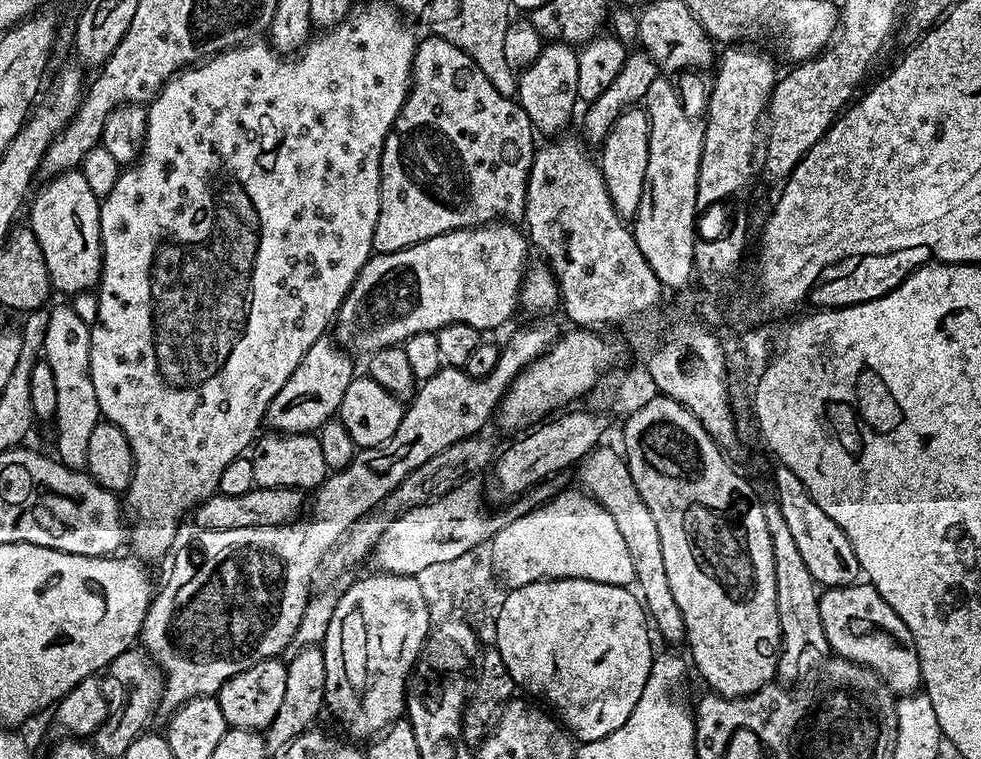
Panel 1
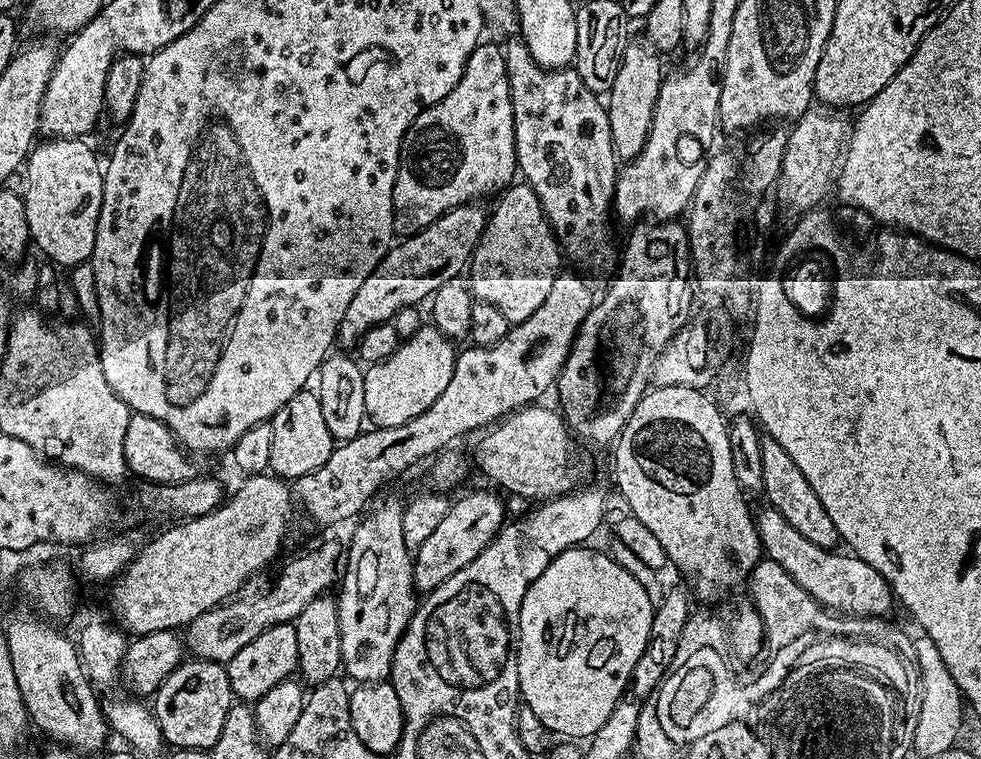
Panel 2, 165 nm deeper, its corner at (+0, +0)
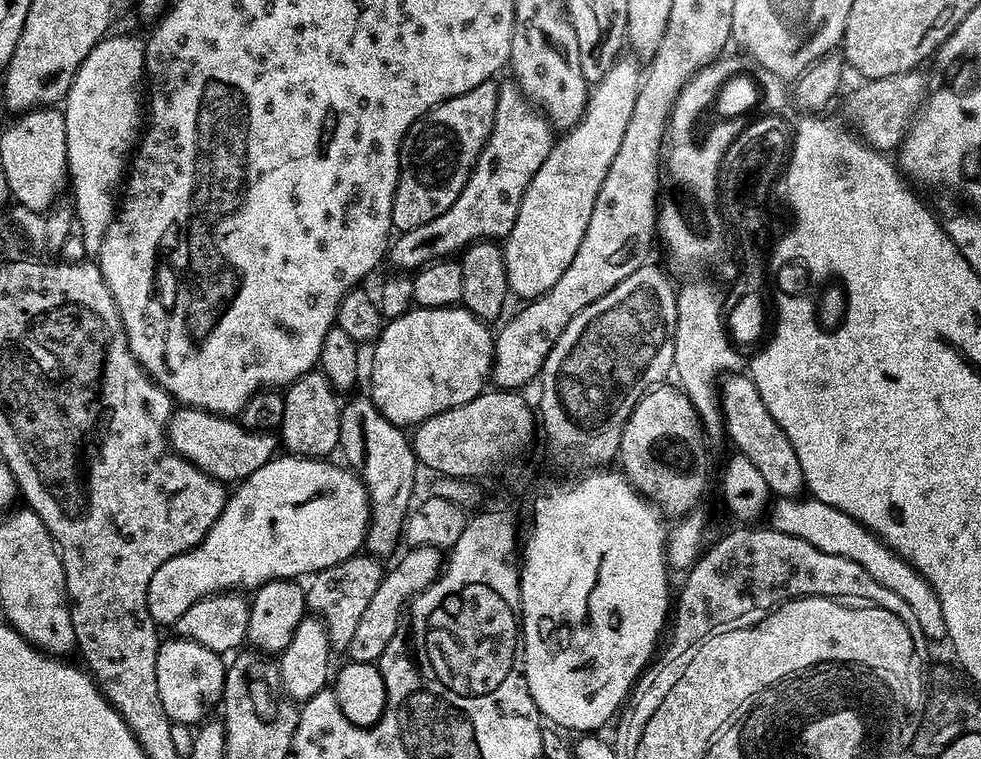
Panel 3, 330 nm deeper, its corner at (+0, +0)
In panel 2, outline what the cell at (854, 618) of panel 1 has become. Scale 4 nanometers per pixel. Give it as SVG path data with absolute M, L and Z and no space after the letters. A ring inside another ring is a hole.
M775 510L767 511L755 517L763 555L780 564L816 604L849 617L884 618L889 615L887 612L894 605L892 587L884 581L882 574L878 574L878 570L874 570L874 566L847 551L814 546L814 542L810 542L810 538L802 538L802 534L782 518L782 514Z

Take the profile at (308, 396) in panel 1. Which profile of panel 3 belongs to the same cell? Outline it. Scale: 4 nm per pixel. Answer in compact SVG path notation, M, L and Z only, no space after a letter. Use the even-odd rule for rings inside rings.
M514 82L500 84L498 88L498 106L494 110L494 126L490 130L490 138L484 143L484 149L476 160L472 172L468 175L466 186L454 198L450 210L438 214L430 222L422 226L414 226L414 230L406 230L399 233L391 241L386 253L387 259L392 259L393 269L419 270L435 260L452 258L464 251L473 241L499 241L508 236L514 226L514 218L518 218L518 206L522 202L522 194L526 186L530 186L530 178L538 174L538 166L546 162L554 143L554 129L548 123L543 112L537 110L534 105L524 97L524 92Z

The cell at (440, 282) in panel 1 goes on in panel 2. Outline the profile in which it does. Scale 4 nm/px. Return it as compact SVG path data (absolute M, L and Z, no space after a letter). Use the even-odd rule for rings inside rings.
M526 182L513 183L503 189L500 198L472 251L466 283L477 301L496 307L508 319L509 325L521 324L546 302L554 278L562 271L562 249L531 186Z

